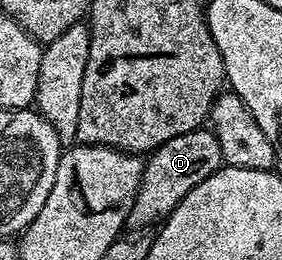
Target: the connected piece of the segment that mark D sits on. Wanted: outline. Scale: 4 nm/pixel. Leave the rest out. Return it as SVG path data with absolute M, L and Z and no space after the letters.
M209 127L192 129L183 135L175 135L175 139L167 139L167 143L163 143L144 158L144 163L141 186L135 195L128 220L128 224L137 231L148 230L168 217L187 195L187 191L203 183L203 179L210 177L223 165L219 139Z

